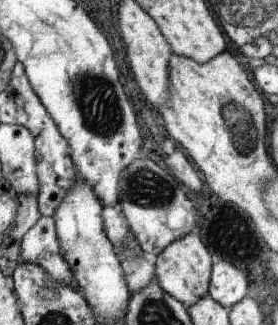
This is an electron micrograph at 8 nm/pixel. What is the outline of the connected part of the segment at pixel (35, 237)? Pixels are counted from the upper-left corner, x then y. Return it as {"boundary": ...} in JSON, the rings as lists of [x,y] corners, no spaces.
{"boundary":[[[41,216],[41,219],[22,237],[20,259],[43,266],[48,271],[50,279],[77,289],[78,285],[69,264],[60,252],[55,222],[51,216]]]}

